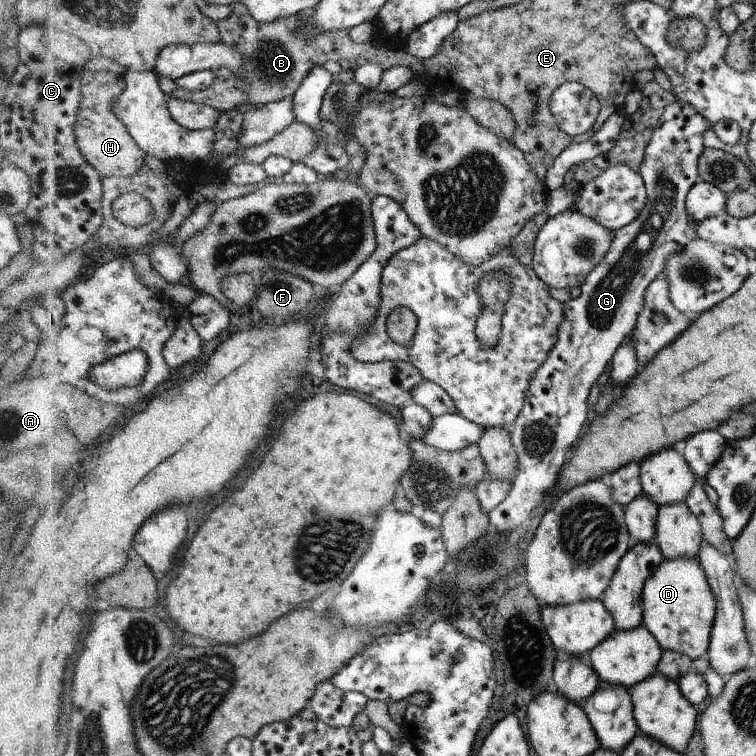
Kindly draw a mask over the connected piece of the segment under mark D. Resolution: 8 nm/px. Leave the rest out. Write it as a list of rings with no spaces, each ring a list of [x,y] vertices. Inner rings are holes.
[[[664,558],[664,562],[653,571],[645,582],[644,595],[644,626],[657,638],[658,644],[664,650],[674,650],[680,654],[686,654],[693,660],[704,656],[712,642],[713,626],[717,616],[717,598],[713,589],[710,588],[709,578],[702,566],[702,562],[696,558]]]

